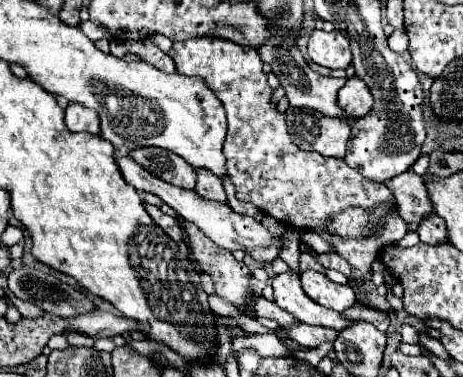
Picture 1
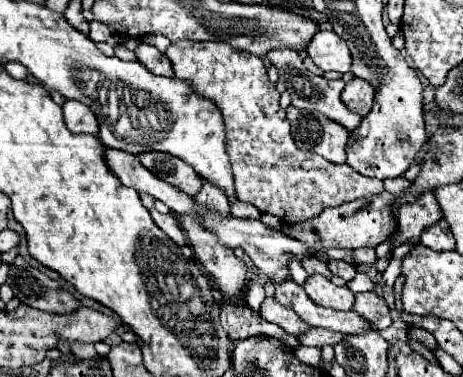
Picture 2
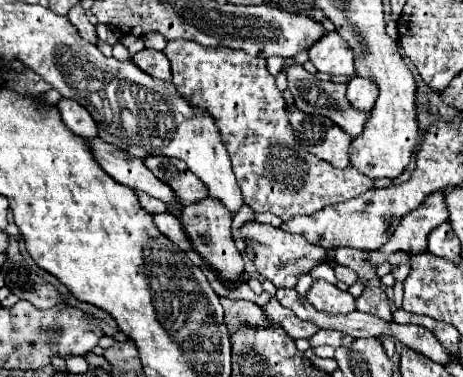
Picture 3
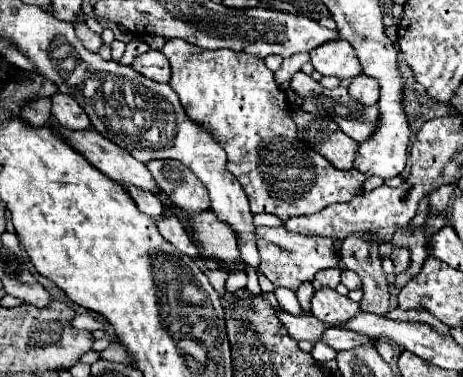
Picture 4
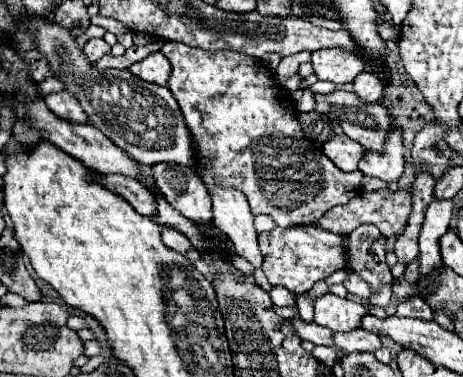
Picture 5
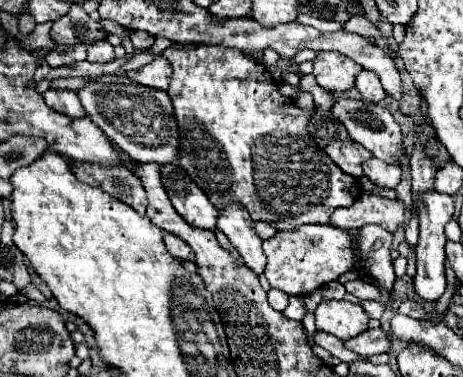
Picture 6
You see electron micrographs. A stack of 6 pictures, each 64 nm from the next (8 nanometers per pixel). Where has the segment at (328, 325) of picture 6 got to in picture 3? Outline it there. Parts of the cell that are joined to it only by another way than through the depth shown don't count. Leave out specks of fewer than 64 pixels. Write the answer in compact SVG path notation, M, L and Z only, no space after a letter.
M318 280L312 284L308 292L308 302L318 310L326 314L350 314L356 310L354 296L350 292L338 290L334 284L328 284L324 280Z

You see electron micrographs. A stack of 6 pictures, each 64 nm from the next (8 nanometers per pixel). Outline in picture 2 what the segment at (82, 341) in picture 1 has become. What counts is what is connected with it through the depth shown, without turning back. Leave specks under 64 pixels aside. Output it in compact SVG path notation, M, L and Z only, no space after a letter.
M74 342L70 345L70 349L74 355L84 360L92 360L92 358L98 356L93 344L79 344L78 342Z

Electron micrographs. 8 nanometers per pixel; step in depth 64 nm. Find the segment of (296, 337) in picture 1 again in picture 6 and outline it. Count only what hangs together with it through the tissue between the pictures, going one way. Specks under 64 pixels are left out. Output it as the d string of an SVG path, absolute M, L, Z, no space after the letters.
M378 328L378 330L368 330L362 332L360 336L356 336L356 340L348 340L346 348L354 350L356 354L362 356L374 356L374 354L384 354L388 352L392 346L392 338L386 330Z

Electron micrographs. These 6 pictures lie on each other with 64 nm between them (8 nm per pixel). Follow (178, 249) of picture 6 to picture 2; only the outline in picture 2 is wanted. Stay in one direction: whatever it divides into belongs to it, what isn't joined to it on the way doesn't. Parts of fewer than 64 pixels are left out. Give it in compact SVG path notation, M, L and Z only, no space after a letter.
M150 210L150 214L152 214L152 220L156 222L156 226L162 228L178 246L188 244L188 238L186 238L184 230L180 228L180 222L176 220L174 214L160 214L160 212L156 212L156 210Z

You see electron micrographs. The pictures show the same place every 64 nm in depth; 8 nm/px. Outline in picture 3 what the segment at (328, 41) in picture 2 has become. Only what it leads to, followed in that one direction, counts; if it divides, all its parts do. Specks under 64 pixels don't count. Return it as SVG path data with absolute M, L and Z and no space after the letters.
M328 32L308 50L308 54L318 72L332 76L356 76L354 52L348 42L342 40L336 32Z

